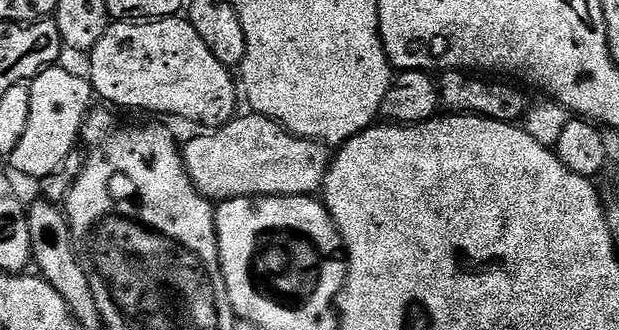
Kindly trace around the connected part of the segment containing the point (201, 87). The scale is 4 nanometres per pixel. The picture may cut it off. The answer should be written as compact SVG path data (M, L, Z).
M168 17L165 19L152 19L150 21L115 21L108 26L107 32L101 37L101 41L97 41L97 45L89 53L91 59L91 72L89 78L94 94L99 95L112 108L115 107L132 107L135 111L156 111L159 115L176 115L179 119L188 119L191 123L200 123L200 128L214 129L223 127L226 123L236 118L237 110L235 106L241 103L241 91L237 86L232 72L225 65L221 65L221 61L217 61L217 57L213 57L213 53L209 53L209 45L205 45L205 41L201 41L201 37L197 37L197 29L193 29L190 21L183 17Z

